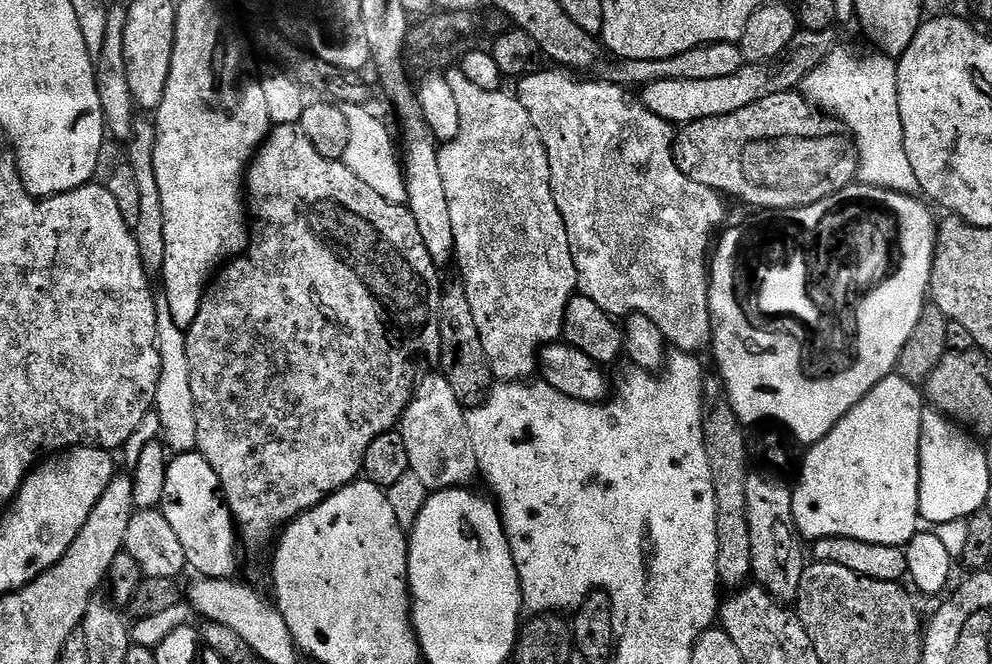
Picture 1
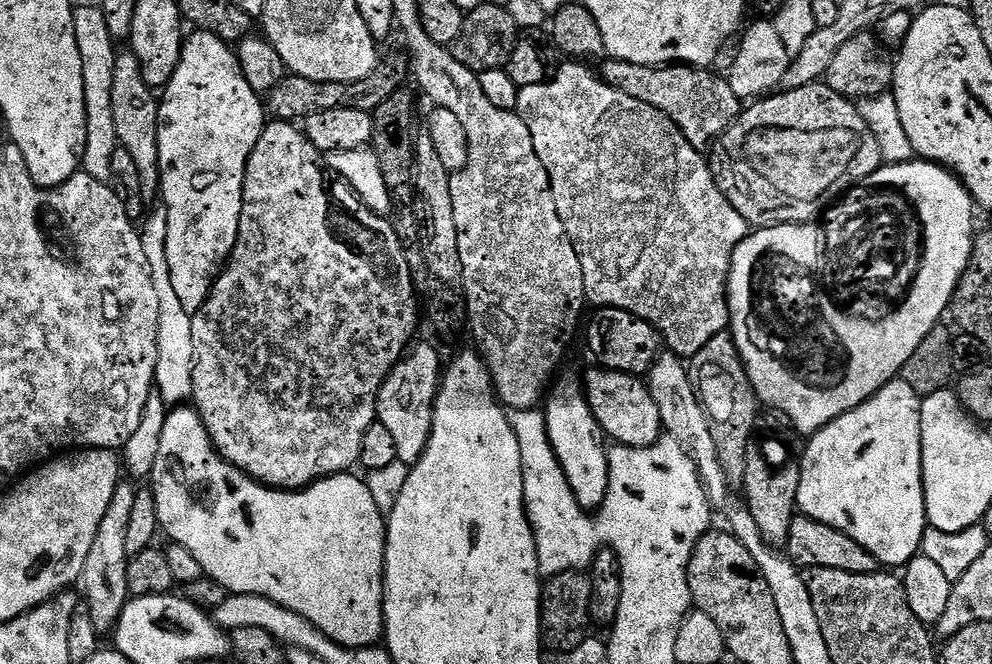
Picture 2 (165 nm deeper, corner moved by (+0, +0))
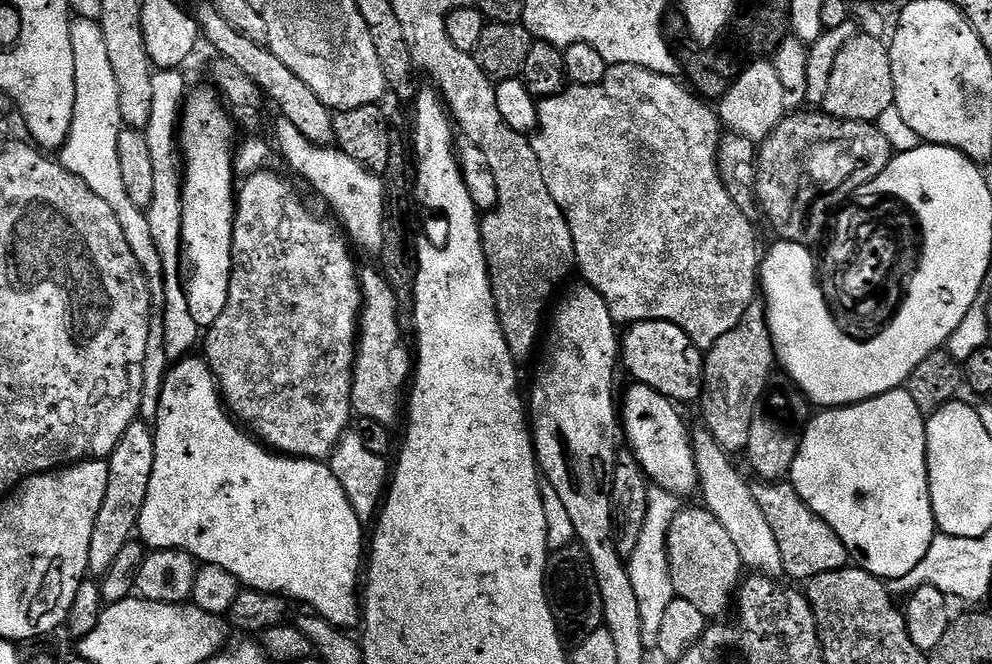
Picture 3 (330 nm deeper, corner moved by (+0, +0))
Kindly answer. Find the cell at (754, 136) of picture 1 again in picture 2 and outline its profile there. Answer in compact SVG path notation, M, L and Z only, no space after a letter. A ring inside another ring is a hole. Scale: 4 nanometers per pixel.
M824 82L802 86L798 90L790 90L789 92L780 90L775 94L769 94L749 103L741 111L740 117L712 143L707 161L718 190L722 190L722 194L730 202L730 206L734 206L734 210L738 210L738 214L742 214L742 218L746 218L746 222L753 229L773 228L783 224L812 224L815 221L815 216L823 217L829 205L839 201L849 190L863 185L864 179L867 176L873 176L882 166L878 138L874 138L870 126L862 118L859 107L853 101L845 100L843 96L839 96Z

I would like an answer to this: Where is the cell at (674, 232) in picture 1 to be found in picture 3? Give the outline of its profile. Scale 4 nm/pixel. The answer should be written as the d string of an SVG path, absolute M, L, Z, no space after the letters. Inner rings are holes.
M633 64L611 65L607 74L602 78L602 82L598 82L594 86L578 86L574 84L565 87L564 91L558 93L557 96L543 97L538 104L538 128L531 137L531 142L534 154L538 154L538 166L542 166L542 178L546 178L546 190L550 190L550 194L554 197L554 202L558 202L558 206L562 210L562 214L570 226L570 234L574 238L576 268L578 272L584 275L581 276L583 283L588 284L594 290L598 290L598 294L602 294L602 298L610 310L612 319L616 321L617 325L627 326L630 324L637 324L643 320L665 320L666 322L674 322L674 326L686 330L686 334L694 342L694 346L698 346L702 350L707 350L714 346L714 342L718 342L718 338L722 338L722 334L726 334L730 330L734 330L734 326L738 326L738 318L742 318L742 314L746 314L746 310L751 306L753 300L757 299L758 273L762 263L762 256L761 253L756 253L756 232L752 229L753 221L746 214L742 214L742 210L738 210L734 198L730 198L730 194L722 182L720 171L716 165L716 152L720 148L720 137L722 135L720 117L714 111L711 103L705 102L695 91L689 90L683 83L680 85L678 81L679 79L677 79L676 76L663 76L657 72L646 70L642 66L634 66Z

